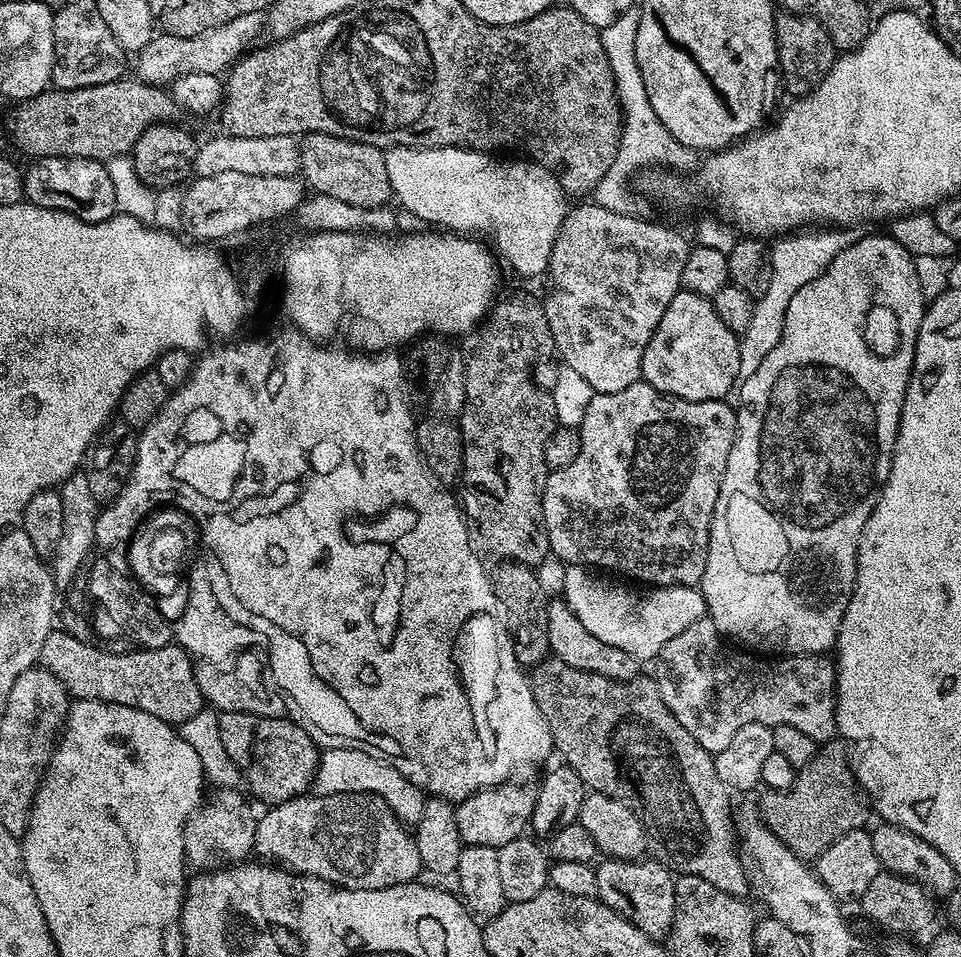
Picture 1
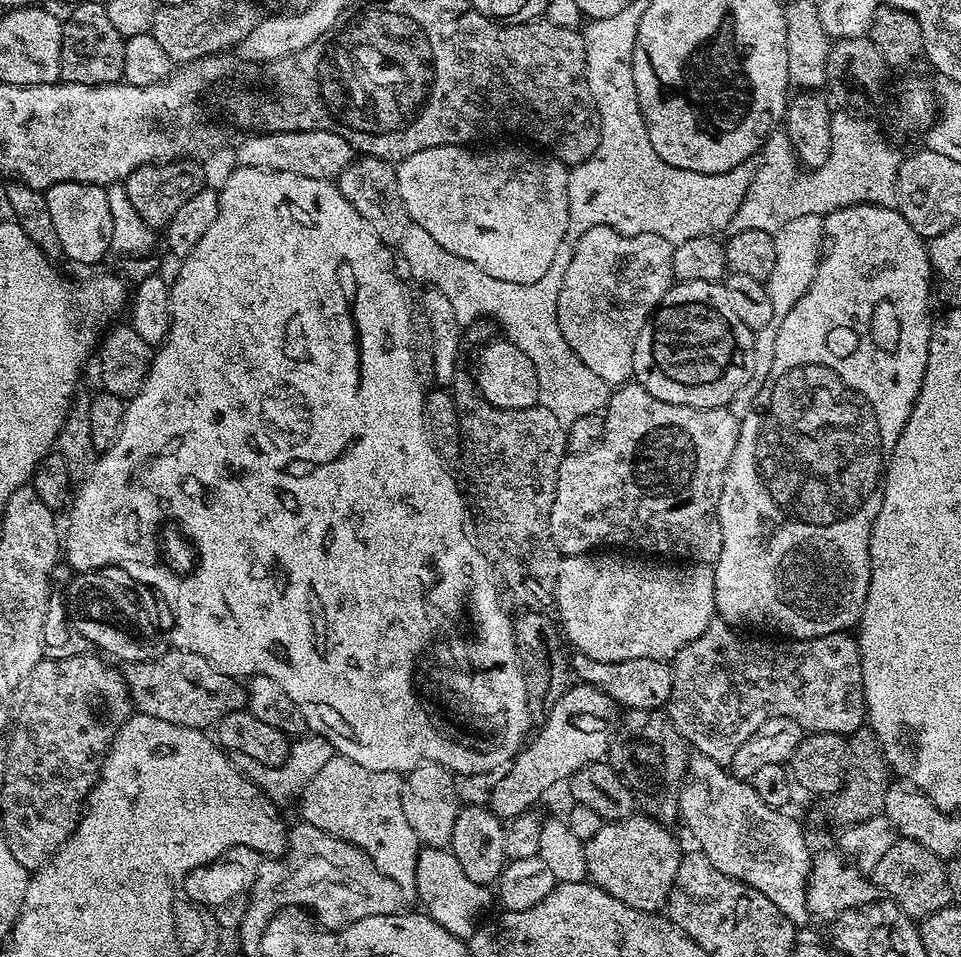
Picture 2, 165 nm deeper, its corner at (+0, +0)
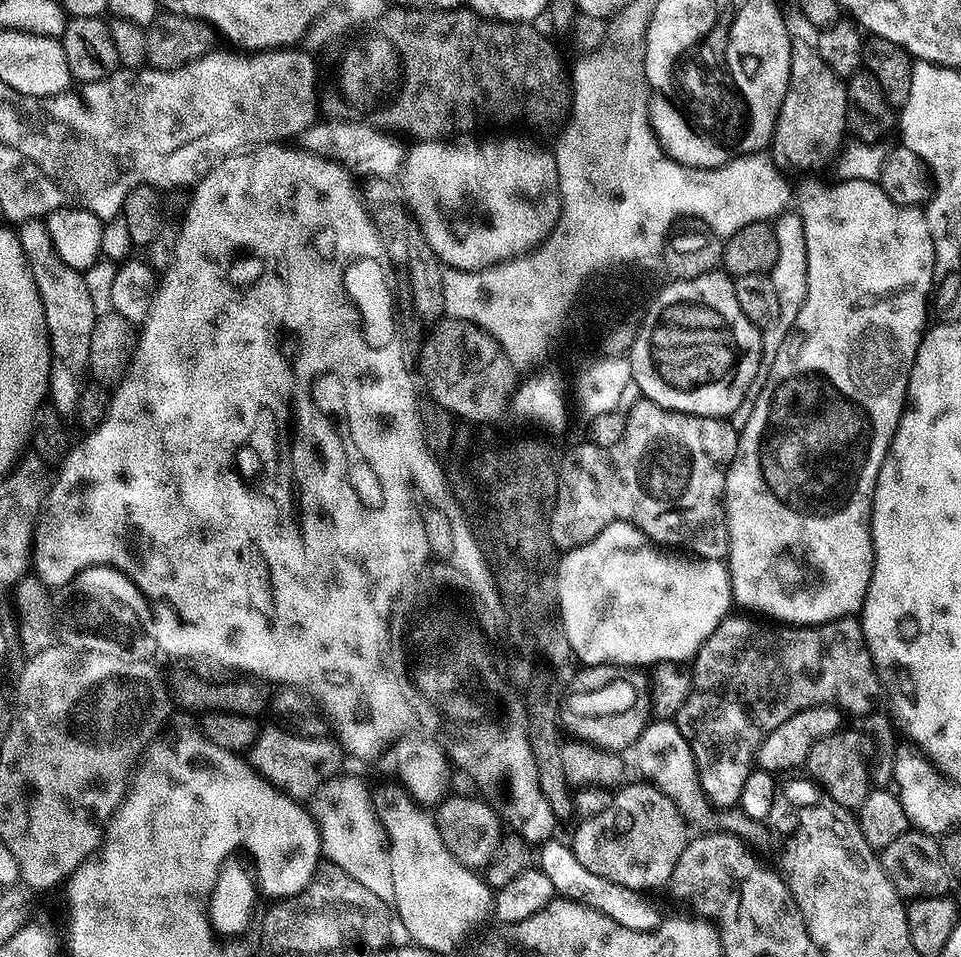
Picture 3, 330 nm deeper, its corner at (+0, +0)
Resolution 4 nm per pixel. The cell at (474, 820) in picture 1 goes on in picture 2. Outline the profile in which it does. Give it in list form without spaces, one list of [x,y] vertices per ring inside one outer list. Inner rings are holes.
[[[577,683],[569,687],[547,712],[543,723],[540,733],[536,737],[533,735],[511,757],[507,765],[508,773],[492,788],[490,807],[493,815],[500,817],[501,821],[513,820],[523,812],[535,809],[540,796],[546,795],[555,784],[563,785],[571,780],[578,770],[582,770],[582,766],[603,761],[618,728],[618,706],[602,690]]]

